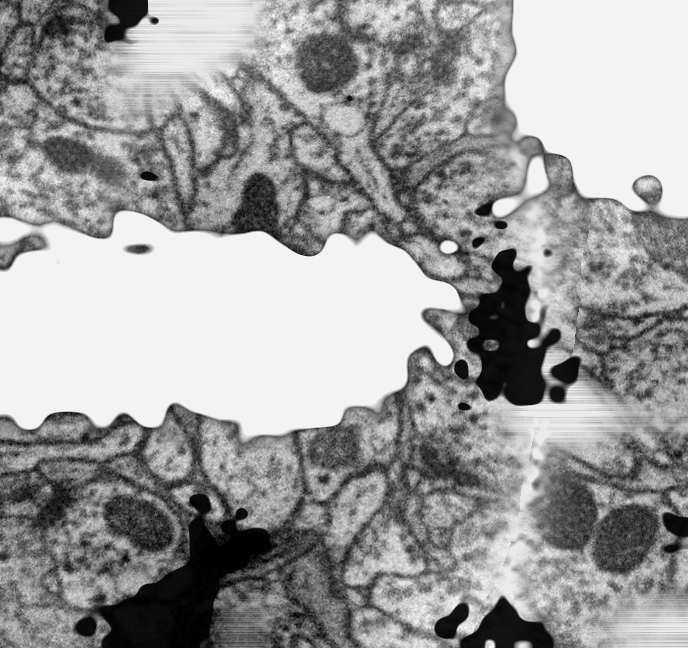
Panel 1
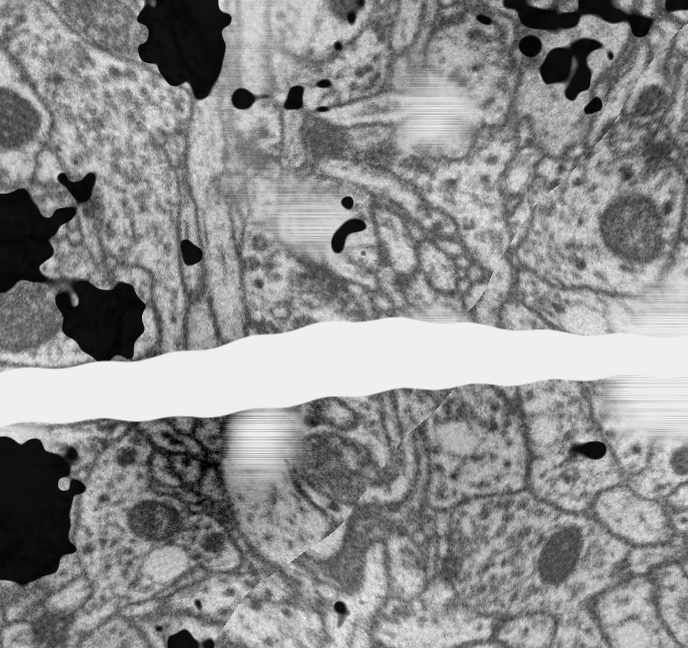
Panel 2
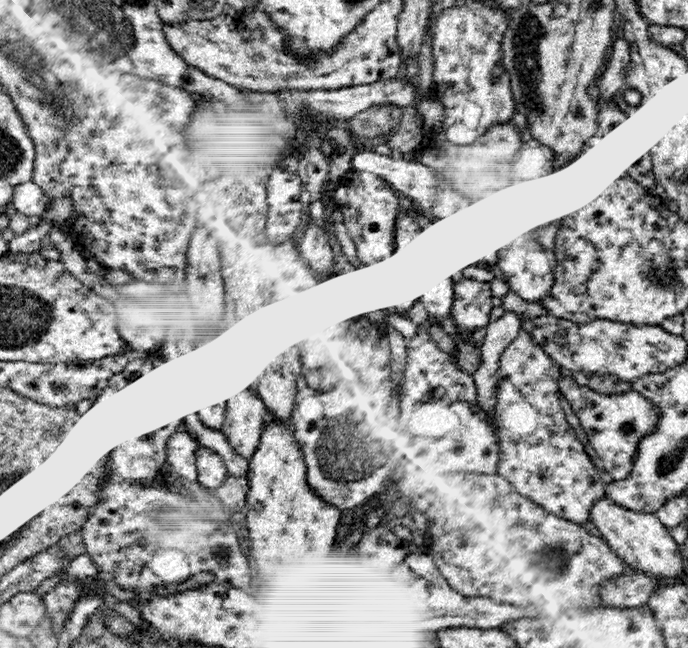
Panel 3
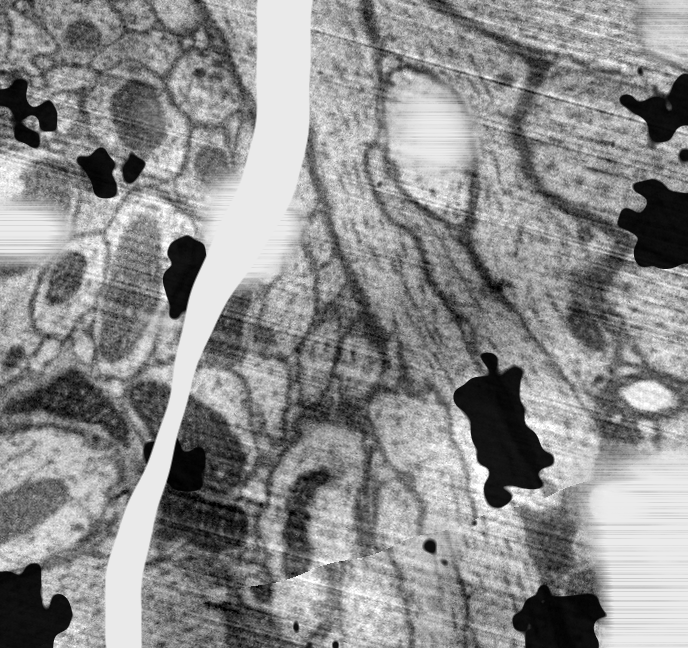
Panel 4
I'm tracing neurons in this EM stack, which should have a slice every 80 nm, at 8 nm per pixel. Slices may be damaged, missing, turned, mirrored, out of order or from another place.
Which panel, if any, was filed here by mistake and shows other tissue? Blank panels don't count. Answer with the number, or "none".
4

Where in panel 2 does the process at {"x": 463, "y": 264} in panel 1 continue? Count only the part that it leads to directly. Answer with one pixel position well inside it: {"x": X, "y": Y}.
{"x": 440, "y": 268}

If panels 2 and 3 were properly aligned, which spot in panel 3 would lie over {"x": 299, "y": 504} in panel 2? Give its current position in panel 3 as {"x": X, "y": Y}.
{"x": 313, "y": 501}

